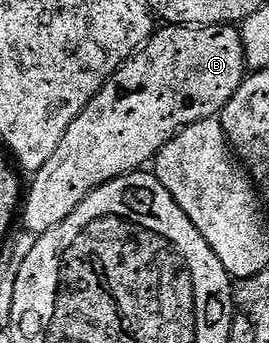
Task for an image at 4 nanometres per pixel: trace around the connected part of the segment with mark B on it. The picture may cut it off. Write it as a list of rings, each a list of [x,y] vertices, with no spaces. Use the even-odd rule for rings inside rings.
[[[220,23],[214,27],[178,27],[176,25],[165,25],[154,34],[153,38],[130,57],[115,72],[112,77],[105,82],[103,89],[96,95],[89,104],[83,109],[83,113],[79,113],[79,117],[75,117],[75,121],[71,125],[71,129],[67,129],[67,133],[63,137],[63,141],[59,141],[59,149],[55,149],[55,153],[51,153],[51,161],[47,161],[47,165],[43,165],[43,169],[39,169],[33,176],[33,184],[28,184],[27,194],[23,199],[23,206],[19,211],[19,219],[25,222],[25,227],[29,231],[33,231],[34,236],[46,235],[51,229],[55,229],[55,225],[63,225],[63,221],[67,221],[67,217],[71,217],[71,213],[75,213],[75,209],[79,209],[79,205],[83,205],[83,201],[95,189],[99,189],[103,185],[107,185],[111,178],[118,179],[124,175],[131,175],[135,171],[140,171],[146,165],[152,164],[156,160],[157,154],[168,145],[168,143],[177,136],[185,127],[195,125],[204,119],[211,119],[220,116],[221,111],[231,101],[231,97],[241,88],[241,83],[247,78],[247,68],[245,65],[245,50],[243,49],[243,41],[241,40],[241,32],[236,26]],[[113,143],[113,155],[107,148]]]

